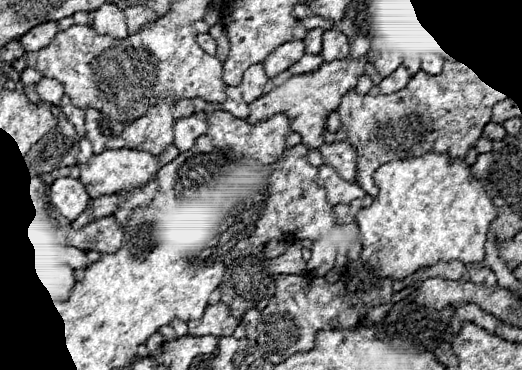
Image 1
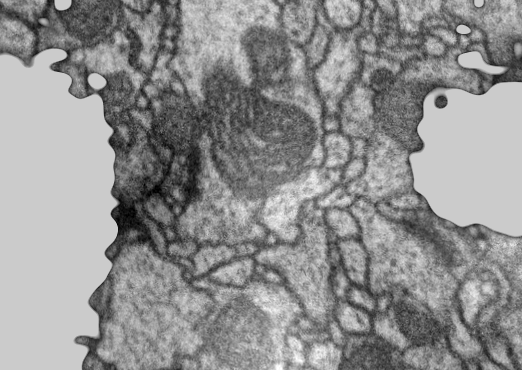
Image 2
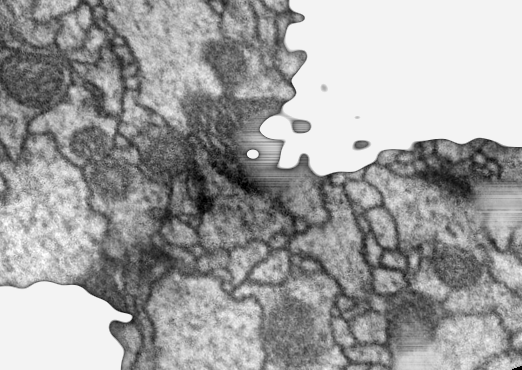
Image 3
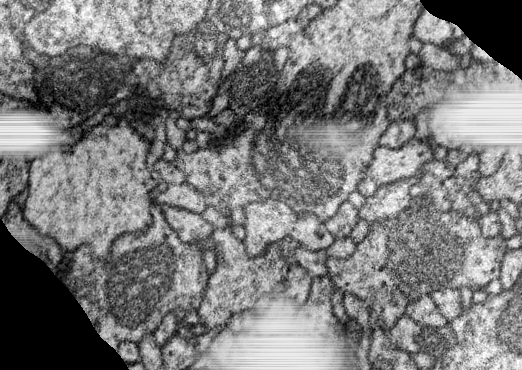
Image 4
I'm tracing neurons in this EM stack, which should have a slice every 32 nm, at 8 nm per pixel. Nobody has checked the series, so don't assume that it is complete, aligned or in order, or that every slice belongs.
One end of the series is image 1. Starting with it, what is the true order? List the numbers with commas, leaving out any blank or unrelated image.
1, 3, 2, 4

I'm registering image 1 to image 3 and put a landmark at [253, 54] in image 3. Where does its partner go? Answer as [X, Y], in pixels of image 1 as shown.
[133, 214]

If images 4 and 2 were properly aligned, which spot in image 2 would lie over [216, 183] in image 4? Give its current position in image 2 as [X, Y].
[219, 222]

